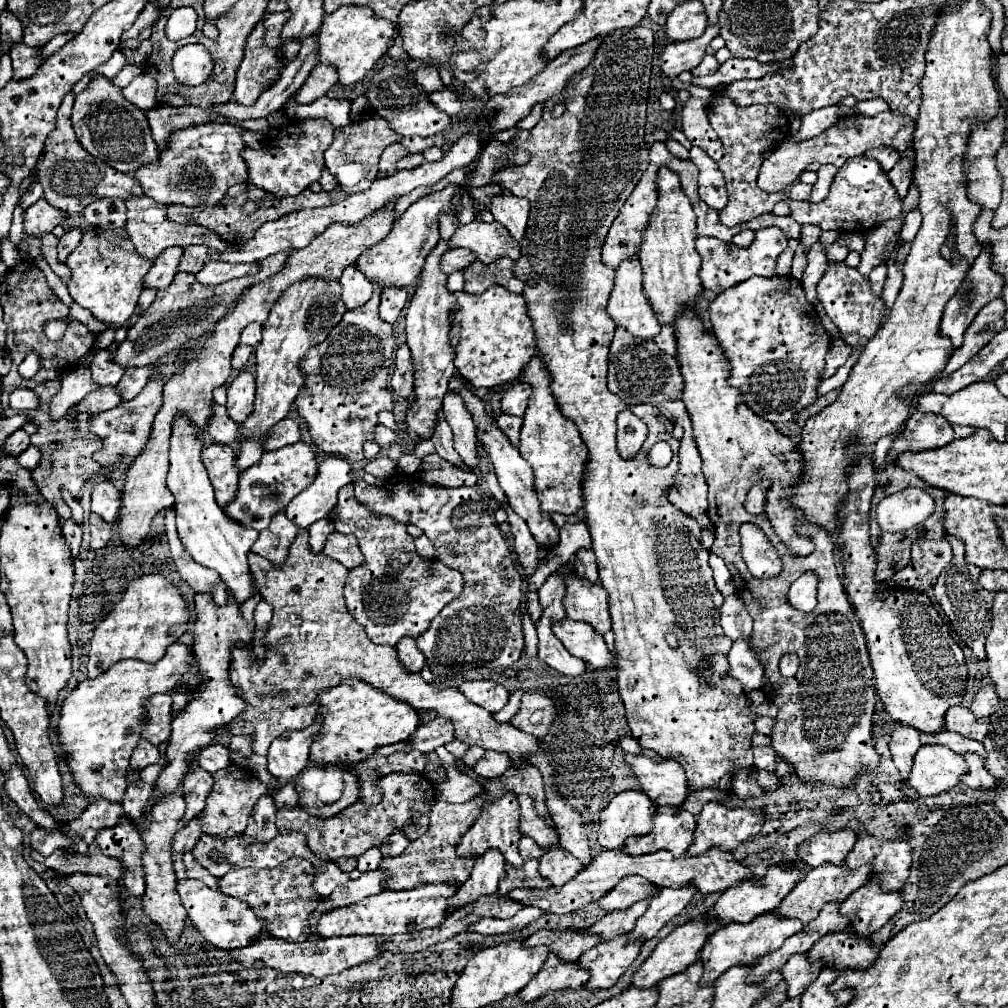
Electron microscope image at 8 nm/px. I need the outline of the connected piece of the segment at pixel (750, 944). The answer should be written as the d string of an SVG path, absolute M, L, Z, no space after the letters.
M776 911L772 913L764 913L756 919L752 919L750 923L728 923L722 925L710 939L708 943L702 947L702 957L700 961L704 963L704 975L702 975L702 985L710 985L712 981L716 981L726 969L730 969L732 965L740 965L740 963L752 963L758 957L762 957L764 953L770 953L774 949L778 949L784 939L788 939L790 935L802 931L802 923L796 919L788 919L788 917L780 917Z

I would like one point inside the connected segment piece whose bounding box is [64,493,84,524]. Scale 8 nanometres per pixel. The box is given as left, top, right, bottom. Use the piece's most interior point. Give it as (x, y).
(77, 511)

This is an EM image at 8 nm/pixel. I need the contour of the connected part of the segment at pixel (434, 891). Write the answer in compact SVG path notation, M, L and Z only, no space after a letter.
M418 885L412 891L384 891L380 895L368 897L356 905L346 905L340 909L330 909L320 915L316 931L320 937L332 935L398 935L398 933L414 933L424 927L436 927L444 923L448 903L446 899L456 893L454 885Z

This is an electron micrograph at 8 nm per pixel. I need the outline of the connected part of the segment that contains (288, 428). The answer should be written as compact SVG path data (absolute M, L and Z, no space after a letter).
M286 417L268 431L268 439L264 443L264 449L268 449L268 451L270 449L280 449L284 445L292 445L292 443L300 441L300 437L302 437L300 435L300 425L294 419Z

